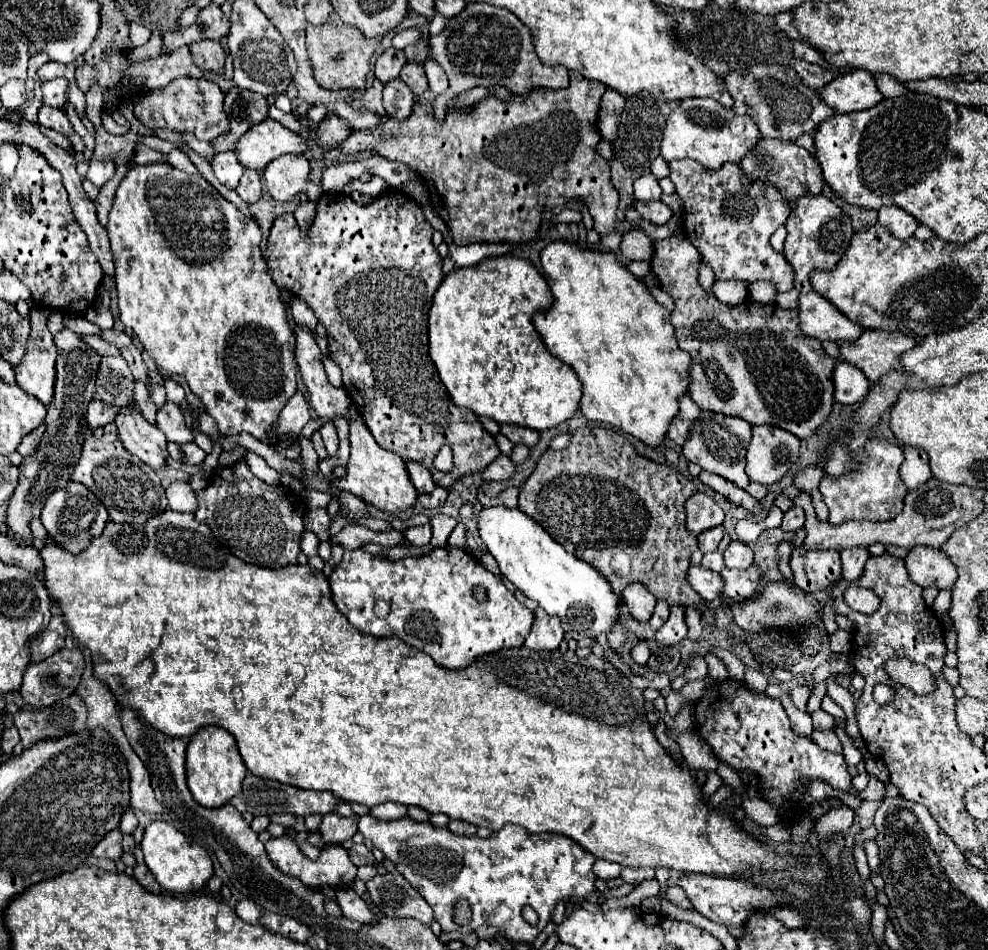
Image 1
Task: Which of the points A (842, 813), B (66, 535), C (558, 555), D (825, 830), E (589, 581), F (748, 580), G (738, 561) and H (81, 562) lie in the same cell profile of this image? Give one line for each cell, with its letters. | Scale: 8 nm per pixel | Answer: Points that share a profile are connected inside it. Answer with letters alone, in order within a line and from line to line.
A D
B
C E
F
G
H

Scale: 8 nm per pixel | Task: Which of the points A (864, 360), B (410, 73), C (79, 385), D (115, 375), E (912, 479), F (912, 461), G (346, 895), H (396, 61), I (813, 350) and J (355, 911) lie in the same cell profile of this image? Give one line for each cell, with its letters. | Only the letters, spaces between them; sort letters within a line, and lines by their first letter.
A
B
C
D
E F
G J
H
I

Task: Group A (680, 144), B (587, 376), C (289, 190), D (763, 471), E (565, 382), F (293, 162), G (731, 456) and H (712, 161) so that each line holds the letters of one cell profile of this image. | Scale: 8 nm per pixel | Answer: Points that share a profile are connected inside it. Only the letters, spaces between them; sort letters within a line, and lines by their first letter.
A H
B
C F
D
E
G

